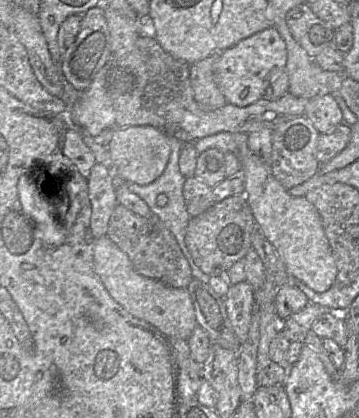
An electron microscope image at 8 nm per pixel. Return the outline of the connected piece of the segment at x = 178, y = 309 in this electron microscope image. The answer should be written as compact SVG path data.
M105 235L94 240L93 265L110 296L128 313L149 323L167 338L189 338L197 322L186 289L173 288L138 274L128 256Z

